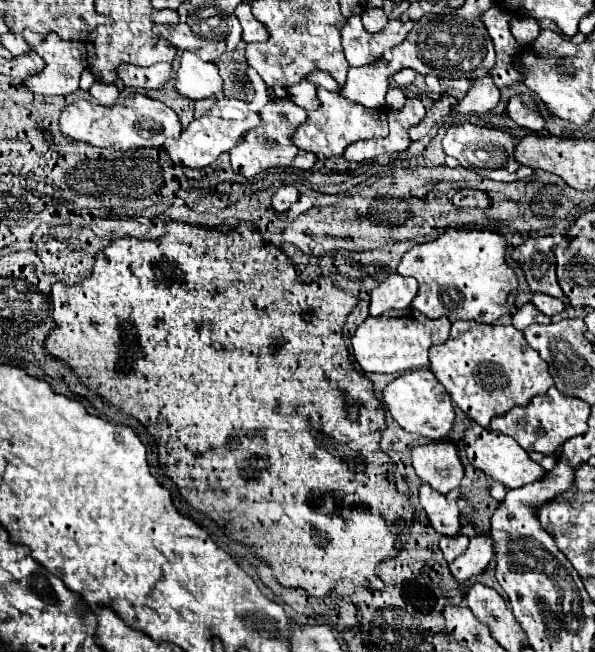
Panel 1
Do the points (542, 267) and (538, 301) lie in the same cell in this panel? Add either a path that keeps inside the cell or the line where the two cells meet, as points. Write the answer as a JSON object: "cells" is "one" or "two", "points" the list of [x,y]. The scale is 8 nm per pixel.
{"cells":"two","points":[[534,292],[546,293],[547,295],[551,295],[551,297],[556,297],[564,300],[564,304],[566,304]]}

